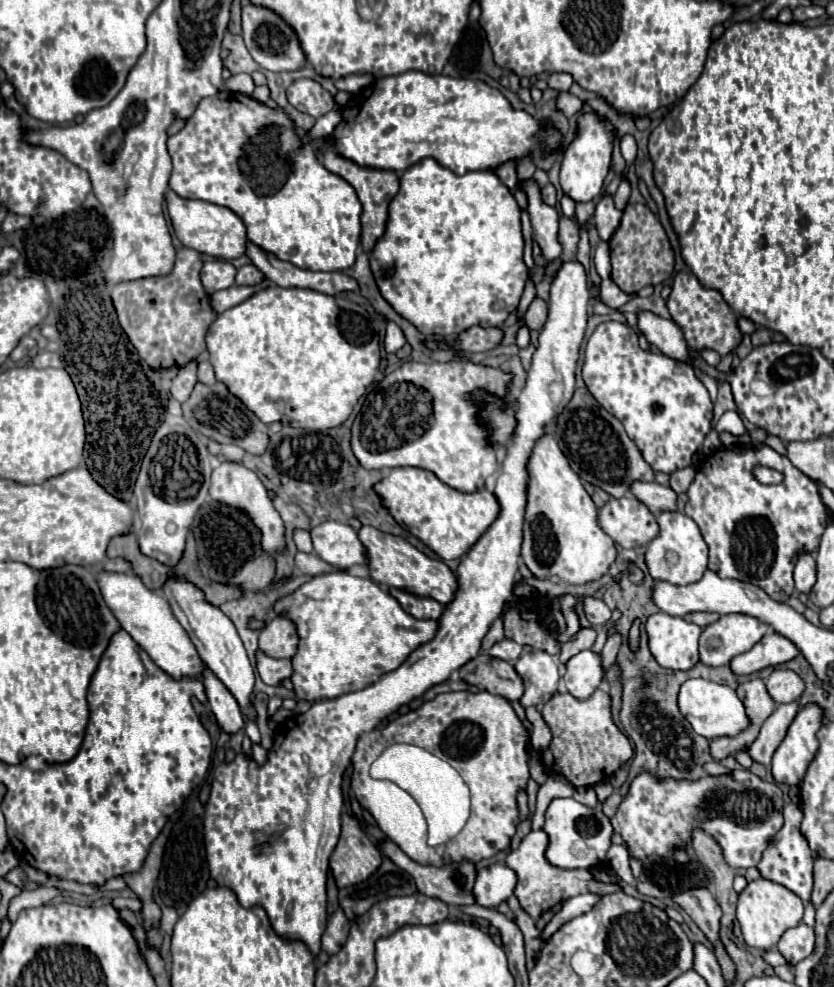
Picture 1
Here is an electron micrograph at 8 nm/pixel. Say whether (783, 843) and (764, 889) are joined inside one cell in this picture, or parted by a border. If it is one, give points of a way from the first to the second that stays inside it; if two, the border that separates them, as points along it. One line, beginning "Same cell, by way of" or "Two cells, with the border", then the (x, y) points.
Two cells, with the border (761, 877), (780, 884), (780, 886), (785, 886), (796, 896), (799, 896), (800, 900), (805, 904)

